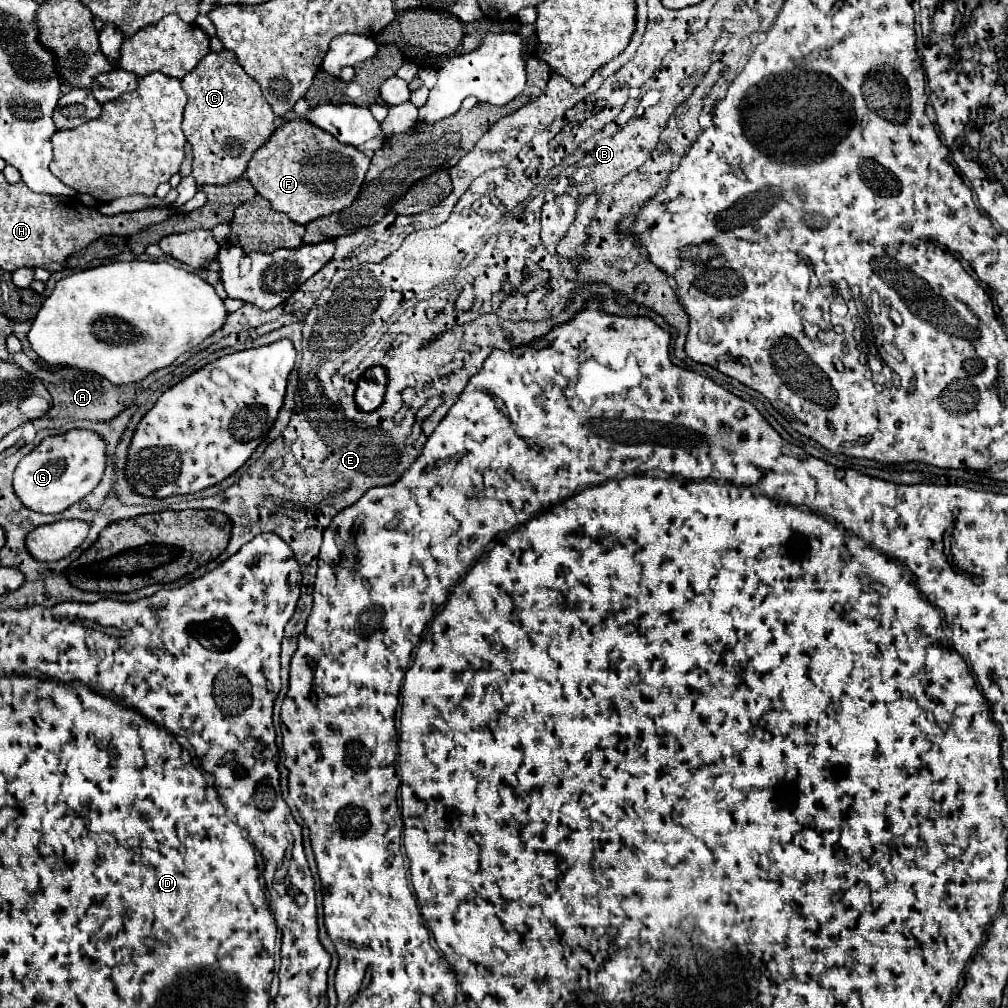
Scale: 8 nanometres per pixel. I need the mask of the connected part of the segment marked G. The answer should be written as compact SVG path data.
M72 429L56 437L46 437L40 445L36 445L16 467L14 473L14 491L20 497L20 501L38 511L38 513L60 513L68 509L70 505L84 499L88 493L94 491L94 487L102 481L106 469L106 441L96 431L86 429Z

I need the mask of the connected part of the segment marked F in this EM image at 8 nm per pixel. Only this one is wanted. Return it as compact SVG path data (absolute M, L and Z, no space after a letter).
M290 119L254 153L244 177L254 185L258 195L270 201L274 211L282 211L292 221L306 225L348 207L362 187L368 165L370 159L356 147L342 145L334 135L306 119Z

